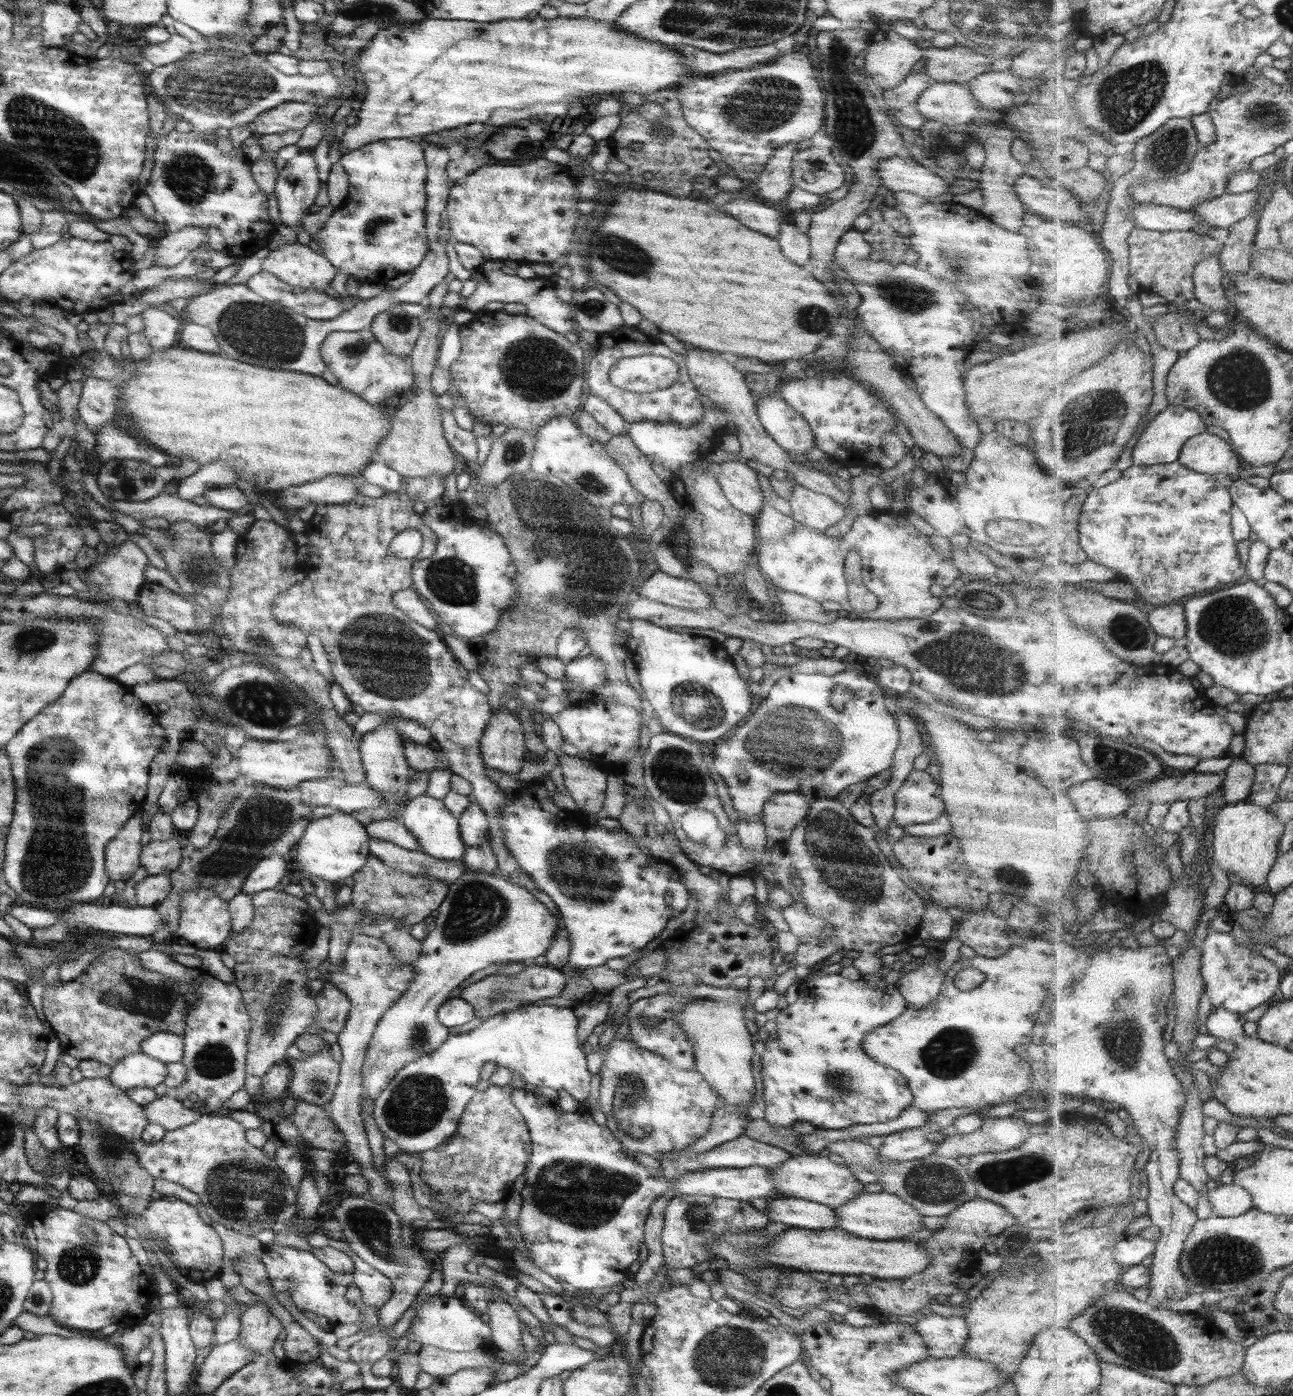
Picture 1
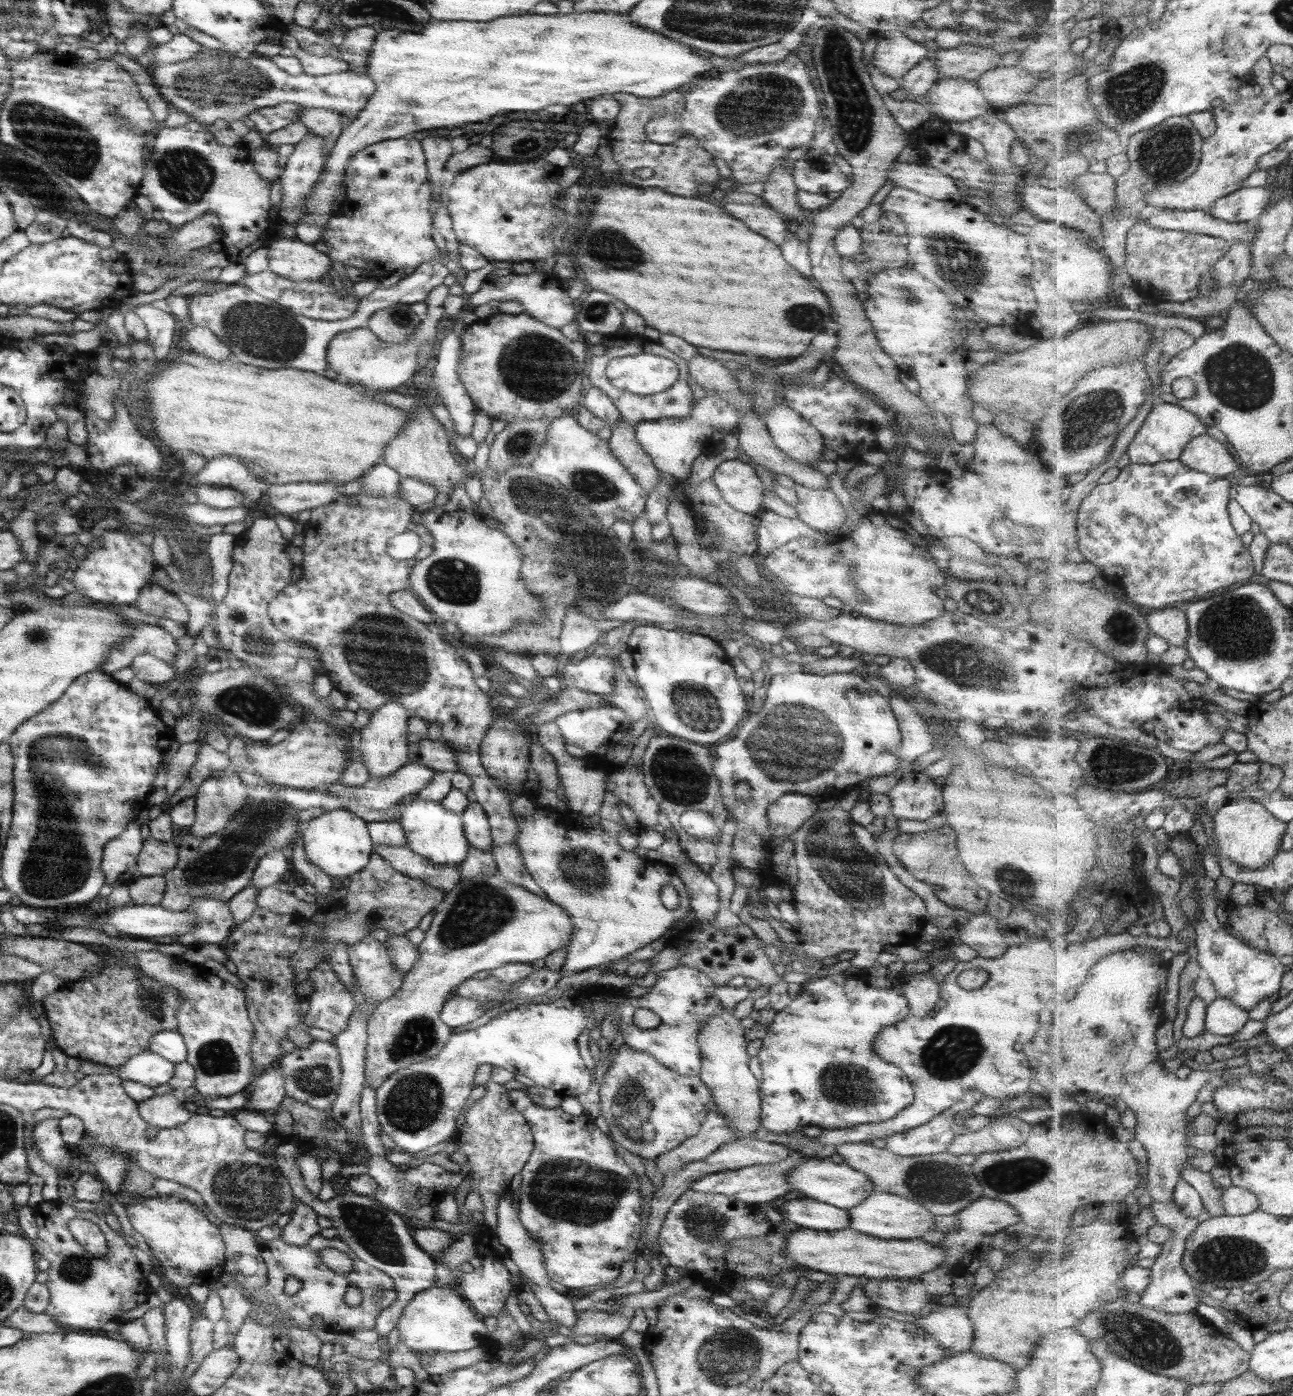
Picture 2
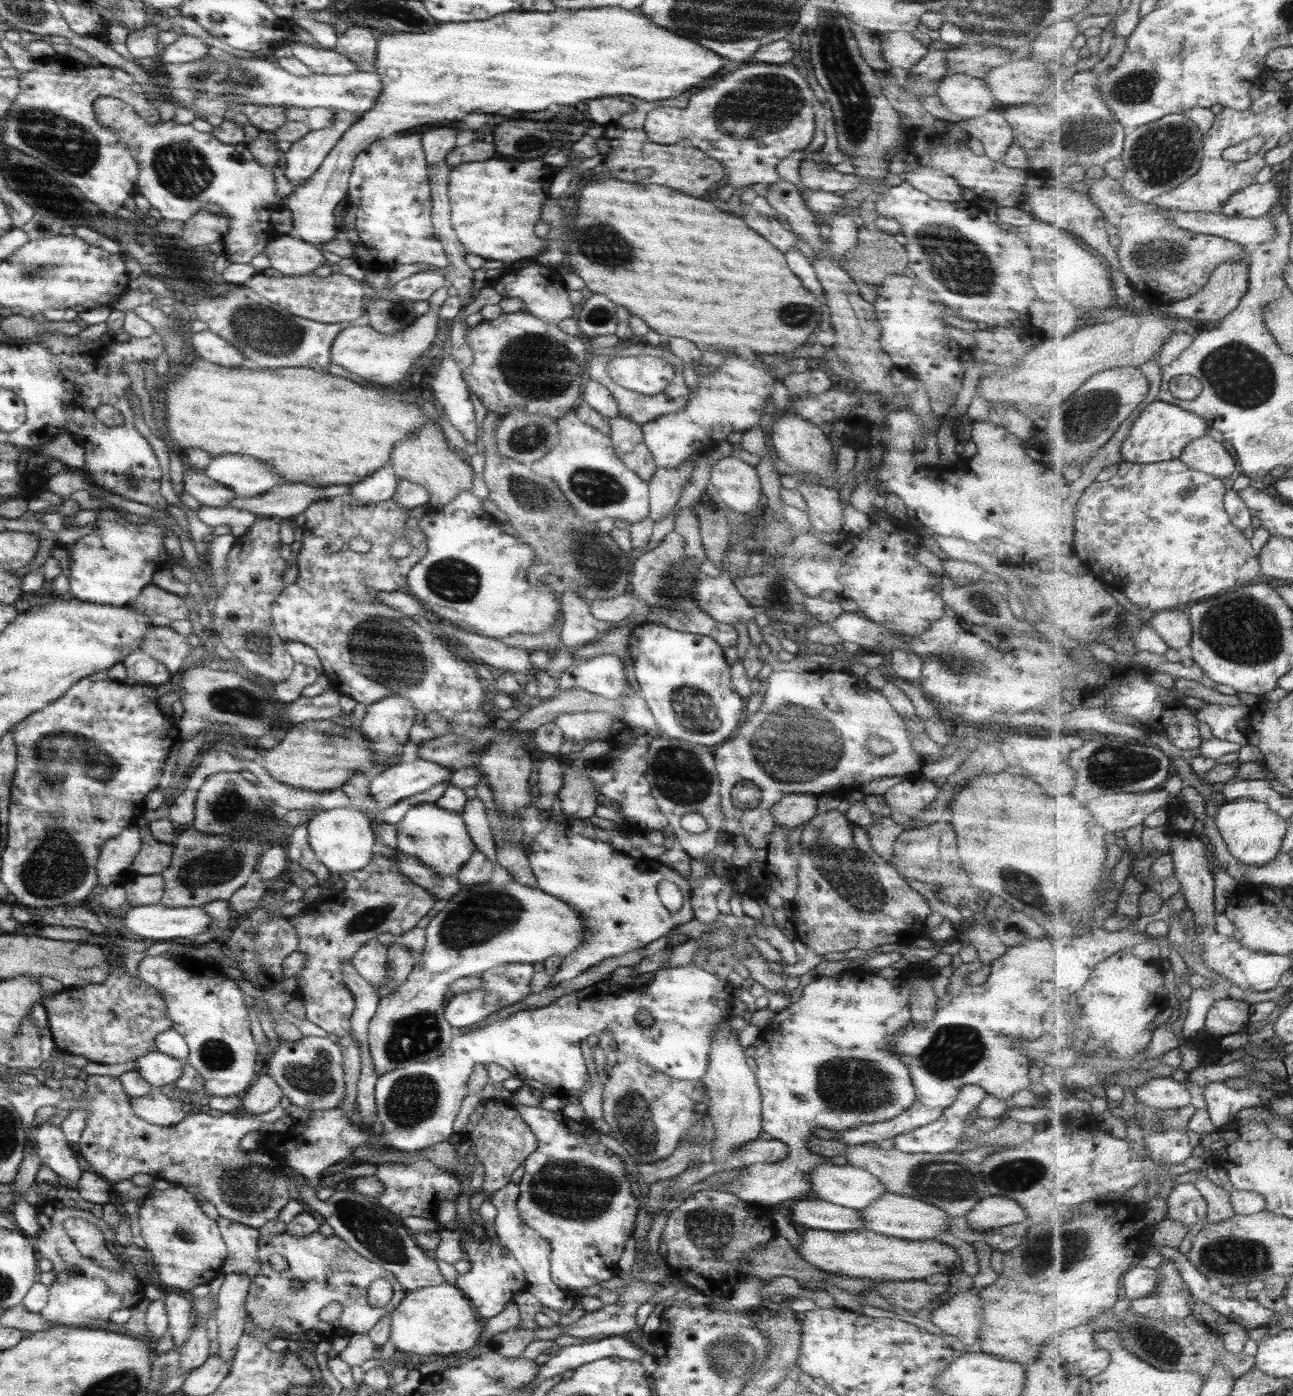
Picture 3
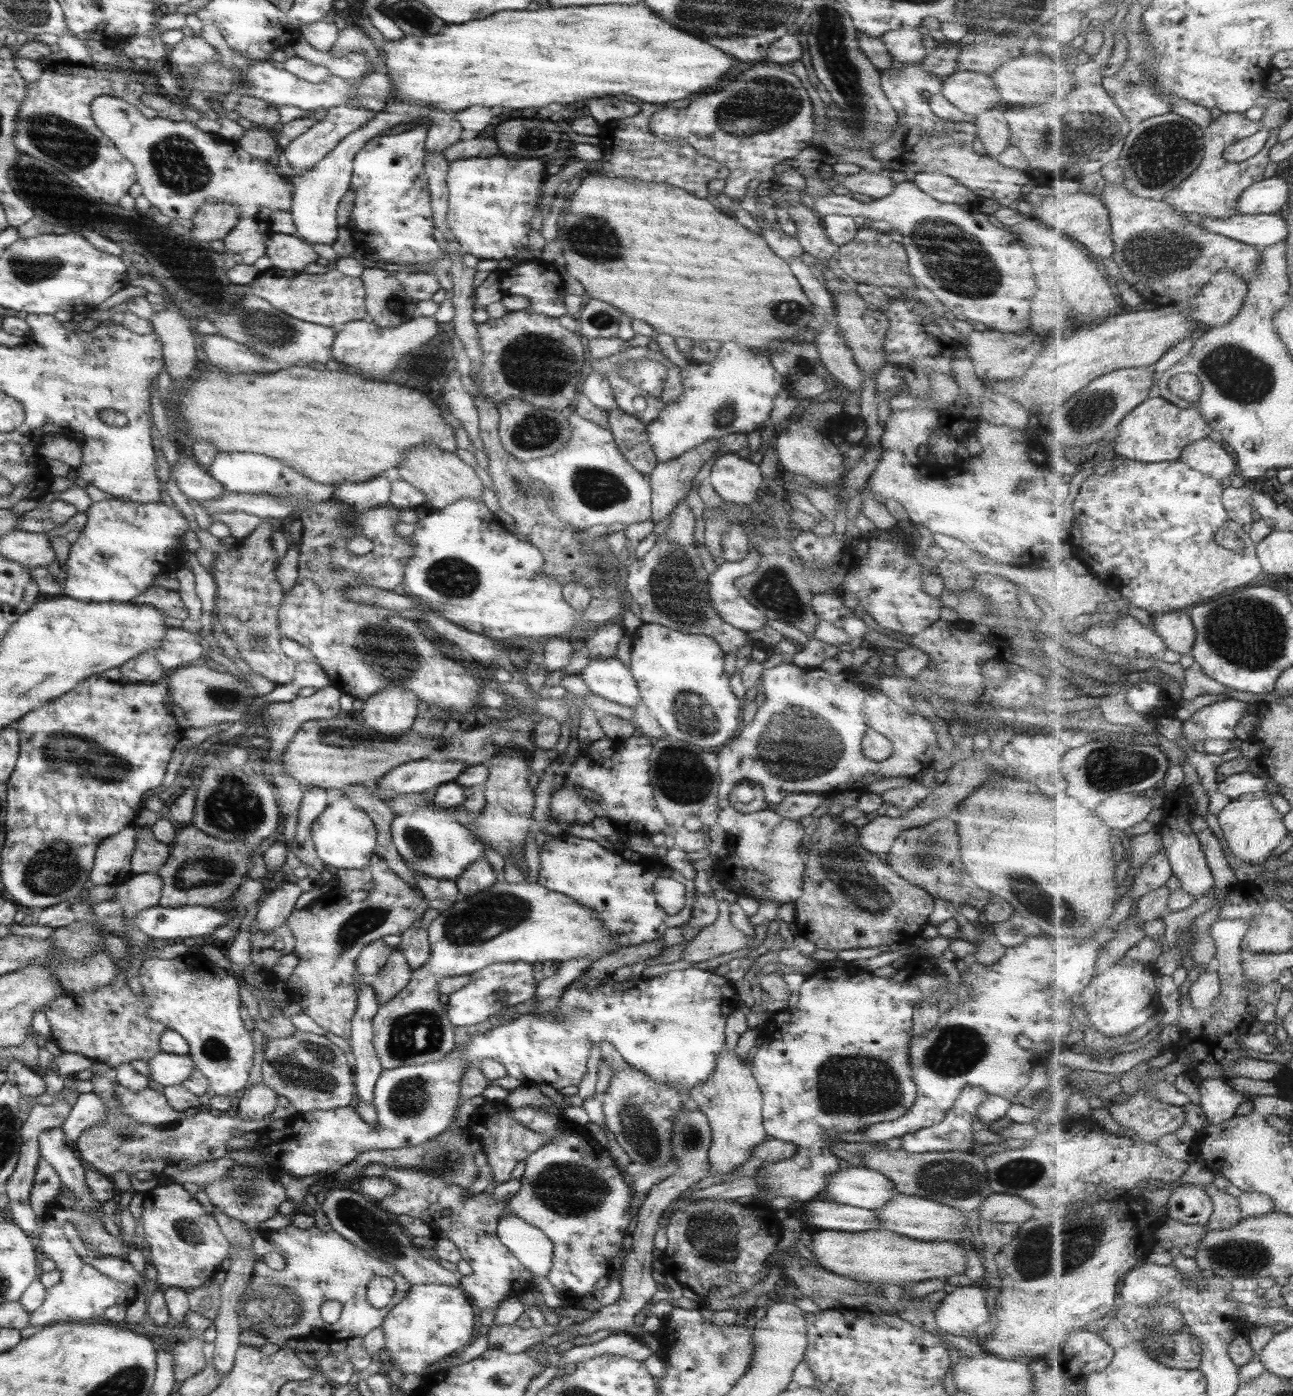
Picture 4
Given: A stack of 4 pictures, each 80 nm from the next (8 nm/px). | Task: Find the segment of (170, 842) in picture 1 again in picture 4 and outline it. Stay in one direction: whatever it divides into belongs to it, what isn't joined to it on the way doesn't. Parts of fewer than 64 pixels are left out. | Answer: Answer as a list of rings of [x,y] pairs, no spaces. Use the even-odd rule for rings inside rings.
[[[139,827],[134,837],[135,844],[129,864],[131,874],[155,873],[169,856],[169,844],[157,842],[150,827]]]

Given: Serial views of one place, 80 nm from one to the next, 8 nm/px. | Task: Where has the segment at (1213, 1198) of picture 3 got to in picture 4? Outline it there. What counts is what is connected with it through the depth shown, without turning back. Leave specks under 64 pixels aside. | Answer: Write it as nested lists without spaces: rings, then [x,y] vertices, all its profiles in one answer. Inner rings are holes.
[[[1213,1184],[1203,1185],[1202,1187],[1203,1190],[1209,1192],[1209,1196],[1213,1197],[1216,1202],[1215,1213],[1211,1216],[1207,1225],[1210,1231],[1229,1229],[1243,1221],[1243,1212],[1239,1208],[1240,1202],[1237,1197],[1227,1194],[1227,1192],[1221,1192]]]

